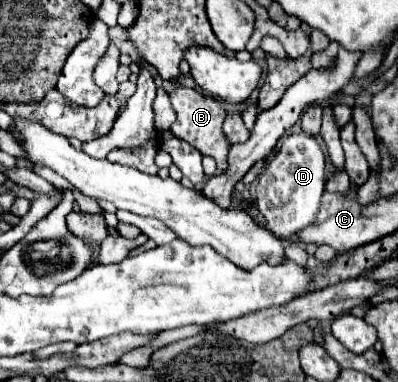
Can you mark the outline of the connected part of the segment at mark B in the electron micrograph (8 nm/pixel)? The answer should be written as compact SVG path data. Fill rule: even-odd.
M178 86L176 90L172 90L170 100L172 100L172 108L174 108L176 116L178 116L176 122L170 126L170 132L176 138L182 138L188 144L192 144L202 154L212 156L216 160L216 164L218 164L218 172L224 172L228 168L230 142L226 140L226 136L222 132L222 122L226 118L226 110L224 110L222 102L218 98L204 96L204 94L196 92L194 88L184 88L184 86Z

